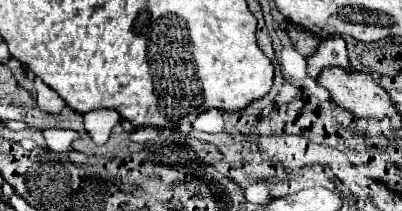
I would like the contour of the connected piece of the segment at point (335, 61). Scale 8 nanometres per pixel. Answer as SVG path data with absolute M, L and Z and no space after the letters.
M331 36L325 40L319 40L315 52L307 56L307 76L317 80L323 70L327 68L343 68L351 70L345 40L341 36Z

